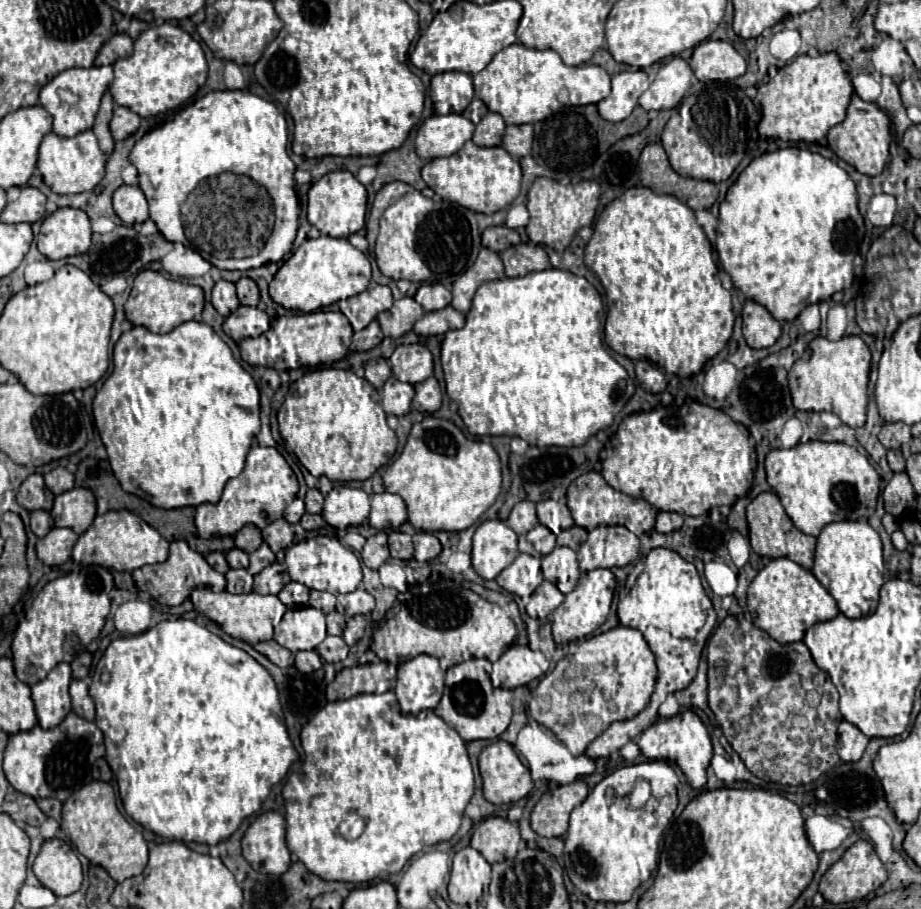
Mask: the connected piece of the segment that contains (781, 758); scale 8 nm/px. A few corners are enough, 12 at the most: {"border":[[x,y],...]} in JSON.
{"border":[[729,615],[709,706],[757,778],[837,764],[839,694],[803,642]]}

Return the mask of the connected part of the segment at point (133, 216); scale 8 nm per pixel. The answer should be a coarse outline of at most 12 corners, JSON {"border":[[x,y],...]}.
{"border":[[119,186],[113,194],[117,216],[129,226],[149,218],[139,186]]}

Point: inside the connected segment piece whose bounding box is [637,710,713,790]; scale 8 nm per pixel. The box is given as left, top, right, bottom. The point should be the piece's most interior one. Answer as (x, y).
(683, 739)

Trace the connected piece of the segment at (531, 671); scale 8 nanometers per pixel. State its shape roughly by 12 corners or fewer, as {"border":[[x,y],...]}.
{"border":[[511,646],[493,662],[495,688],[517,688],[543,676],[549,660]]}

